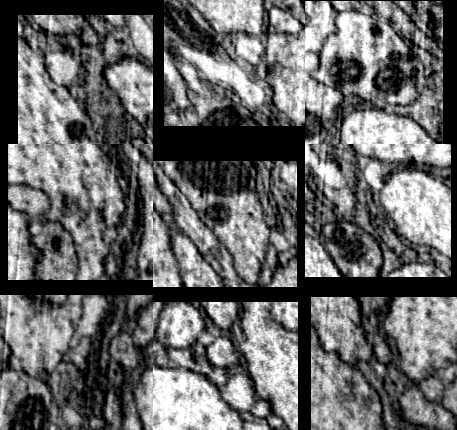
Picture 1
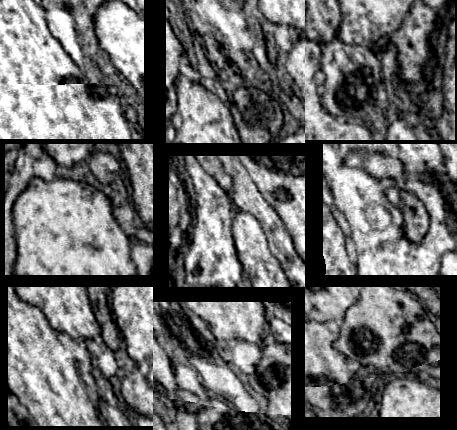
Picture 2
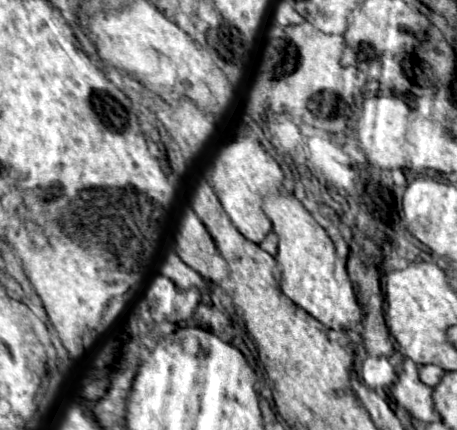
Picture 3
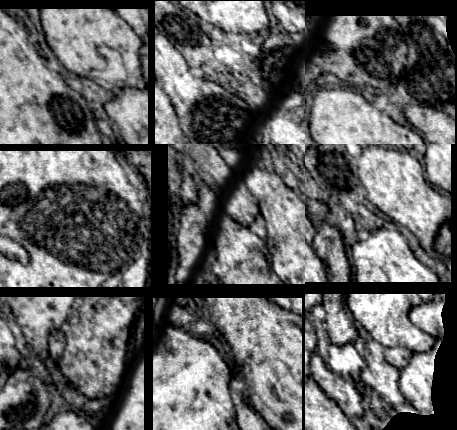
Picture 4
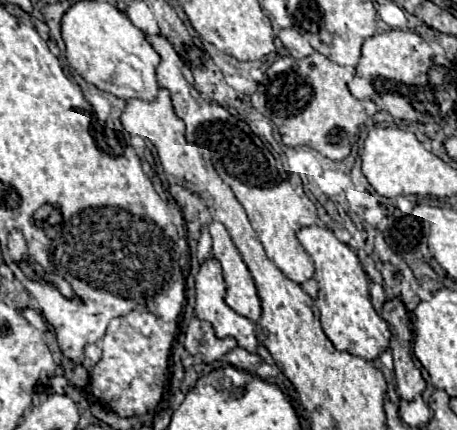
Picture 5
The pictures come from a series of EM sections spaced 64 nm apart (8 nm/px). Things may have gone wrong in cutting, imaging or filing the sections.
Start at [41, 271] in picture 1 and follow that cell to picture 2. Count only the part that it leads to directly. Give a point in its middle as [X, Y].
[417, 221]

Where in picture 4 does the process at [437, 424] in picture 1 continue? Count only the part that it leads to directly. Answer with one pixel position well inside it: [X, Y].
[381, 376]

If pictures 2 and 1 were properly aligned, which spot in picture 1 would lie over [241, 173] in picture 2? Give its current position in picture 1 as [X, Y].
[173, 195]

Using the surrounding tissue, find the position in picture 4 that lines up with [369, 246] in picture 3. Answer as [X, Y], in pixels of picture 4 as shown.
[332, 219]

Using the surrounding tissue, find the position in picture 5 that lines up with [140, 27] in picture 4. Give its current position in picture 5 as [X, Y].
[164, 44]

